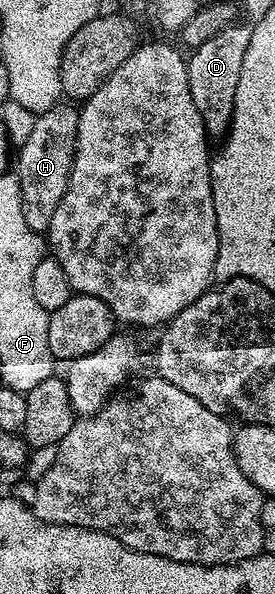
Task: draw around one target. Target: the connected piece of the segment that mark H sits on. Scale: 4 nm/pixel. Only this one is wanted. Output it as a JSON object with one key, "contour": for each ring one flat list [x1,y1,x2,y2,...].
{"contour":[[69,103,55,104,52,110,41,113,35,119,32,134,21,141,22,149,19,152,17,149,16,175,26,209,26,221,33,232,42,234,49,229,52,214,56,214,56,206,60,206,64,190,68,190,68,178,74,161,74,143,78,133,78,113,79,109]]}

